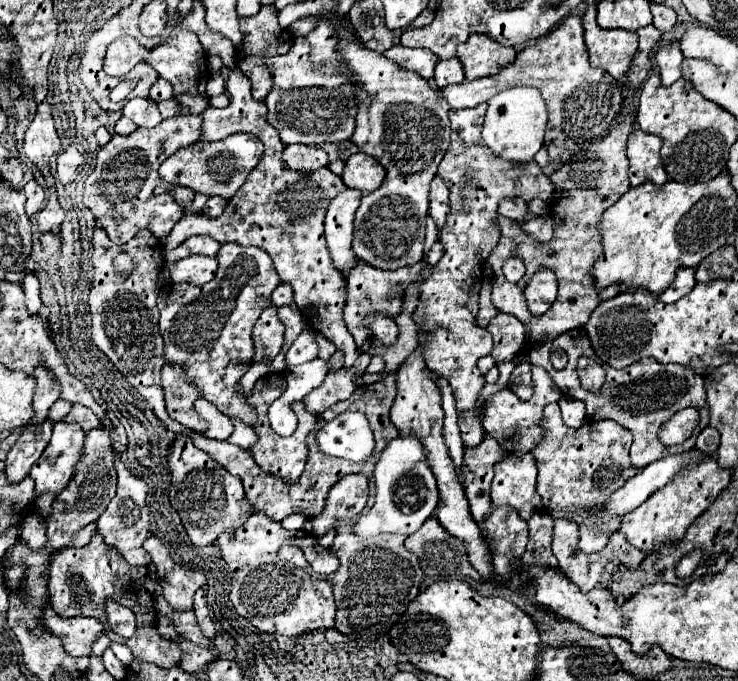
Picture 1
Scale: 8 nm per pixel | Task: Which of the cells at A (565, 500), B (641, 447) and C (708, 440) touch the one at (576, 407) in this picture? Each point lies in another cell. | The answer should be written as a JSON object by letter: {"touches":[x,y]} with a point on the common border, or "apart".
{"A":{"touches":[563,420]},"B":{"touches":[581,401]},"C":"apart"}

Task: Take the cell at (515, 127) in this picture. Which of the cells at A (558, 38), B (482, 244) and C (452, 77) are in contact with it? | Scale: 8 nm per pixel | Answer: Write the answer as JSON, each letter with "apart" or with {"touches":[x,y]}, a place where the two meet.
{"A":{"touches":[541,97]},"B":{"touches":[491,149]},"C":"apart"}

